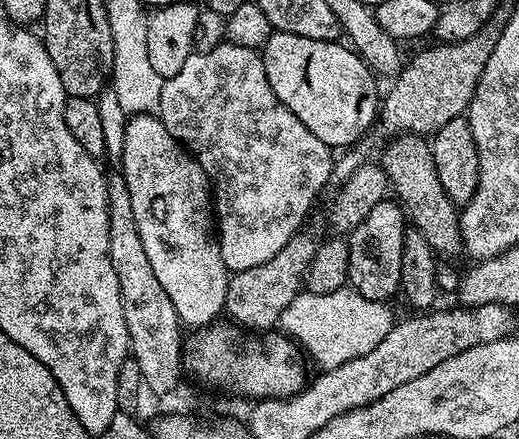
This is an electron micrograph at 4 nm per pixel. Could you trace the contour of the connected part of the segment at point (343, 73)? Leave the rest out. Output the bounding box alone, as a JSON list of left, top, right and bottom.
[260,31,379,147]

